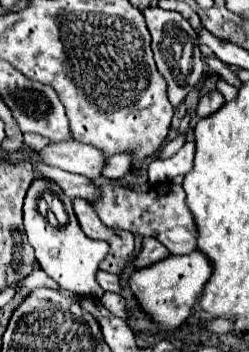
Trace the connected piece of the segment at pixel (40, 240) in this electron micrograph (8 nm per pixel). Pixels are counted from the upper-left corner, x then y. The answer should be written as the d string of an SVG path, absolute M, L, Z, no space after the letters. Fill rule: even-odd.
M38 178L32 181L28 195L24 199L24 229L26 229L26 237L30 241L30 245L36 251L36 259L40 263L40 267L46 271L48 277L52 277L62 289L68 289L72 293L78 295L94 295L94 297L102 297L104 291L102 287L96 283L96 273L100 271L98 265L102 263L102 259L106 259L110 245L106 245L106 241L94 241L90 237L86 237L78 225L78 219L74 215L72 209L72 199L68 199L62 189L50 181ZM48 189L54 193L63 202L64 208L70 221L64 227L52 227L45 217L38 213L38 197Z

